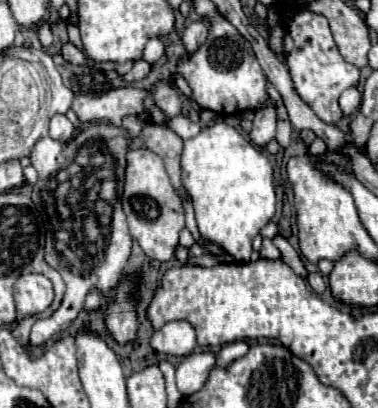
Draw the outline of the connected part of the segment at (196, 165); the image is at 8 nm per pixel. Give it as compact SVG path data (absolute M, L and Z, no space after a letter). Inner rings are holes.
M222 121L204 127L196 137L186 139L184 146L182 179L192 197L202 237L218 243L236 261L250 261L252 239L274 217L274 175L268 157Z

